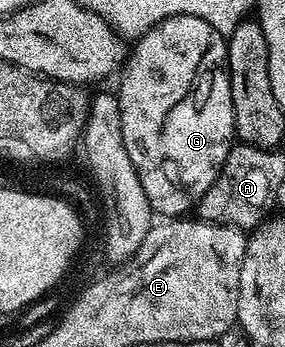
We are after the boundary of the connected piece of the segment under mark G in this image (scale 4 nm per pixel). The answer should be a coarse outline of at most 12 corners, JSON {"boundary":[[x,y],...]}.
{"boundary":[[133,41],[116,88],[151,213],[182,218],[236,143],[226,41]]}

